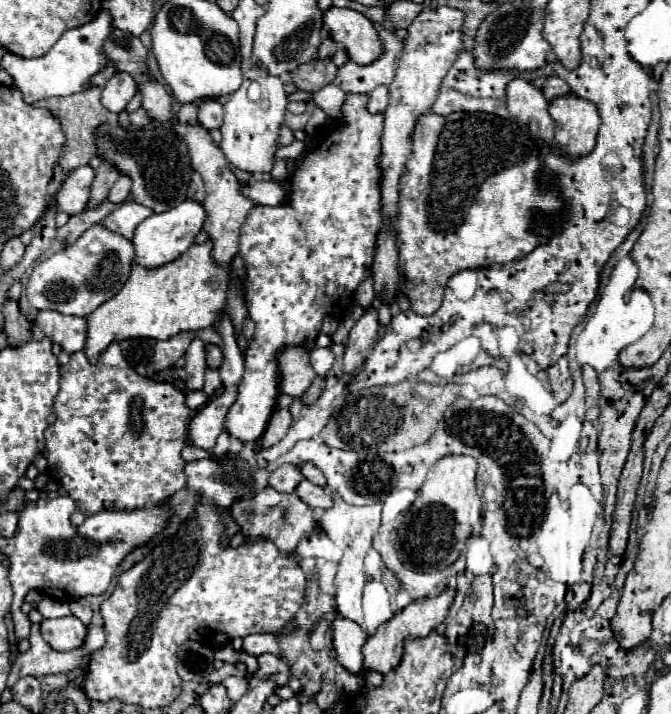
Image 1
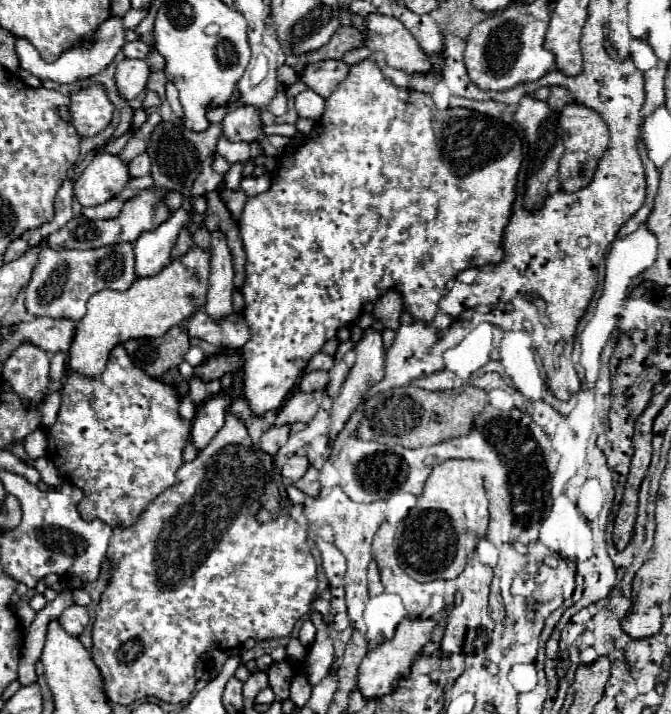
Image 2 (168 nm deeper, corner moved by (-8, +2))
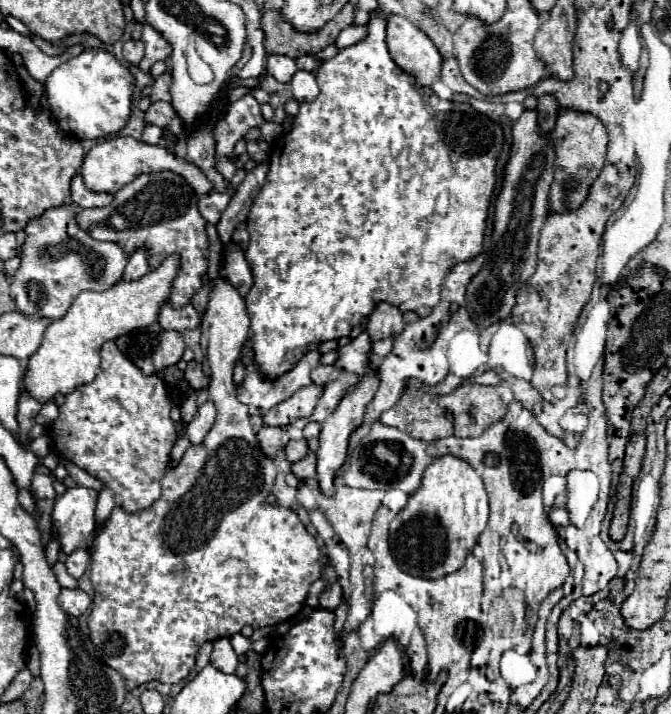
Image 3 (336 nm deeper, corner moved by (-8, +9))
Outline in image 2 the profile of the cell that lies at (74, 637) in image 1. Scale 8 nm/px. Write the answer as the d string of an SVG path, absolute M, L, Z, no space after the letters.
M70 606L62 612L60 616L60 626L70 634L70 636L80 636L84 632L84 628L90 624L90 616L88 616L88 610L82 608L82 606Z

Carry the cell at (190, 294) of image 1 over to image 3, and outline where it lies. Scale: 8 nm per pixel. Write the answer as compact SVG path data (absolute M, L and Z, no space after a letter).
M172 255L158 269L146 273L138 281L118 281L102 293L80 293L72 303L72 309L68 309L60 321L52 321L46 327L40 349L26 361L22 391L40 403L48 403L54 395L68 395L76 387L92 381L100 371L100 347L104 341L156 323L158 307L170 297L170 285L176 271L178 255Z

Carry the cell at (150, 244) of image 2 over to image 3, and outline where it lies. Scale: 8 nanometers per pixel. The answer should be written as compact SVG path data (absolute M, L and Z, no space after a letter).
M138 249L130 259L128 259L128 265L124 269L124 281L134 281L134 279L140 279L142 275L146 275L150 271L148 267L148 259L146 259L146 251L144 249Z

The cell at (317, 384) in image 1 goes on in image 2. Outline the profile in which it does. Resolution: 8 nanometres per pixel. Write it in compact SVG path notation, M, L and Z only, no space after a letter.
M322 390L318 392L294 392L286 404L278 410L278 418L276 418L276 426L280 424L294 424L294 422L310 422L310 418L316 414L320 402L322 402Z

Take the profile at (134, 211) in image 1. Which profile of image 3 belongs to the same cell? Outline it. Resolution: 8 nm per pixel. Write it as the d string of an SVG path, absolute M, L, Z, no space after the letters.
M76 173L74 179L72 179L72 201L78 207L106 207L106 205L112 203L112 195L86 189L80 173Z

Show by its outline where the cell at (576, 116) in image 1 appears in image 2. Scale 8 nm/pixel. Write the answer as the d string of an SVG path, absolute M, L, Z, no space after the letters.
M570 102L562 108L560 126L568 134L568 136L564 136L566 152L560 160L560 170L558 170L560 172L560 188L574 192L574 190L580 190L590 184L592 174L598 166L598 160L602 158L606 144L608 144L608 126L604 124L604 120L600 118L600 114L596 110L584 106L584 104L576 104L576 102Z

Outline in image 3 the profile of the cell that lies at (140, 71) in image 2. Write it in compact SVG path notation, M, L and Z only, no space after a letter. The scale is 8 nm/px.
M128 39L124 43L124 51L122 51L124 59L132 65L138 65L140 59L144 57L144 43L140 39Z

